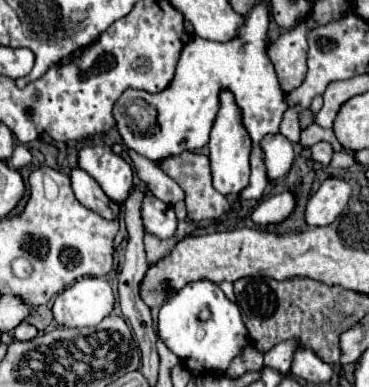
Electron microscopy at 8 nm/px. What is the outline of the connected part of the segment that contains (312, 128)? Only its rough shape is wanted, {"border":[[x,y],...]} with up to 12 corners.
{"border":[[316,122],[300,132],[300,144],[330,142],[336,152],[342,150],[332,130]]}

